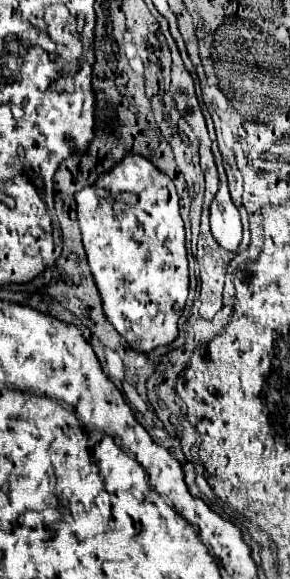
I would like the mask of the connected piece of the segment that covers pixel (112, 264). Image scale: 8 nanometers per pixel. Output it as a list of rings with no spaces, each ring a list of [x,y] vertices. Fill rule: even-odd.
[[[131,153],[121,163],[117,163],[109,173],[101,175],[95,185],[79,191],[75,195],[75,201],[83,233],[83,245],[89,257],[91,273],[103,299],[107,319],[117,329],[117,333],[129,343],[129,347],[139,353],[147,353],[155,347],[169,345],[179,333],[177,321],[181,317],[189,293],[185,229],[183,219],[179,215],[179,197],[173,181],[169,181],[165,173],[155,169],[149,159]]]

